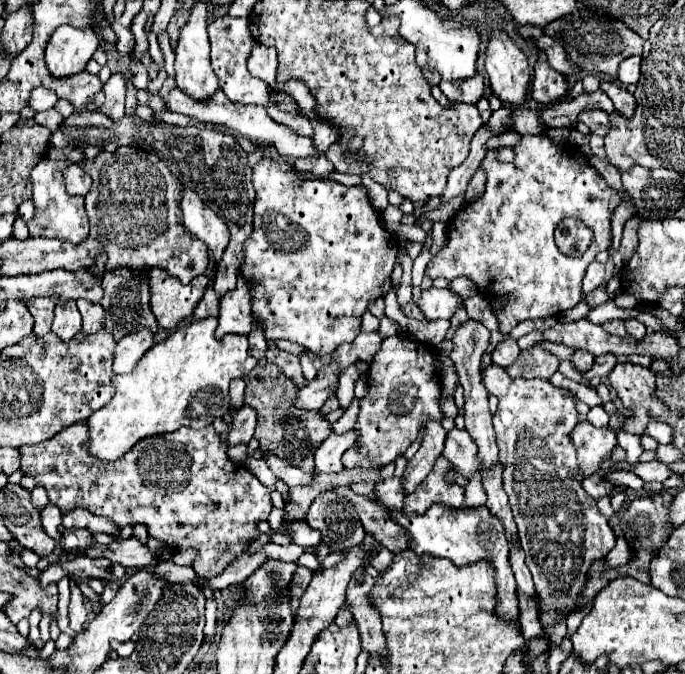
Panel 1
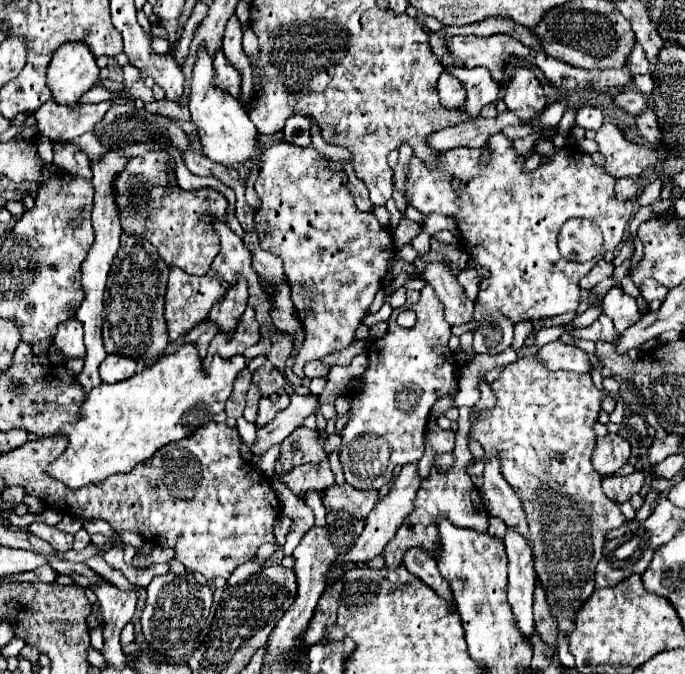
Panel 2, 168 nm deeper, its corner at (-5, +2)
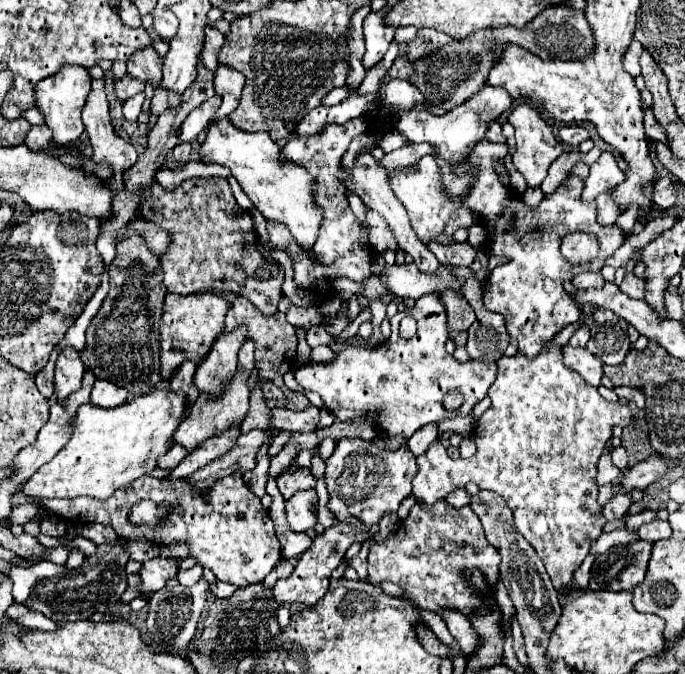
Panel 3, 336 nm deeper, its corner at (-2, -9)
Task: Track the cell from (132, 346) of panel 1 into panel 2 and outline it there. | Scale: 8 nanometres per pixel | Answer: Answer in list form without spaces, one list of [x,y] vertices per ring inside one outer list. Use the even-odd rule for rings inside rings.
[[[107,356],[99,368],[101,380],[107,384],[127,380],[139,370],[143,370],[143,366],[137,360],[131,360],[131,356]]]

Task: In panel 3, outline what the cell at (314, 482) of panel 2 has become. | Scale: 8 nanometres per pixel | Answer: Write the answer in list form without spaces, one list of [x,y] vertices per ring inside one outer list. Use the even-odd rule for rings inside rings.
[[[314,489],[310,491],[298,491],[292,499],[286,501],[286,519],[290,531],[308,531],[316,525],[316,515],[310,511],[312,505],[316,505],[318,495]]]

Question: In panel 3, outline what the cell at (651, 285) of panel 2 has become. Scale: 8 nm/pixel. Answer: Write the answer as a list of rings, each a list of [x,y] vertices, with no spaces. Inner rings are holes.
[[[632,271],[630,273],[626,273],[626,277],[624,277],[624,281],[620,283],[620,289],[628,295],[628,297],[634,297],[634,299],[644,299],[644,279],[642,277],[638,277],[638,275],[634,275]]]

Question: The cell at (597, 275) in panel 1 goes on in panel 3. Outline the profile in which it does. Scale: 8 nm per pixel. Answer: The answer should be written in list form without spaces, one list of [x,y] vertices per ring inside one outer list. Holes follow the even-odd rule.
[[[586,271],[586,273],[578,273],[574,279],[572,279],[574,287],[576,289],[590,289],[590,287],[602,287],[604,285],[604,277],[598,273],[592,273],[592,271]]]

